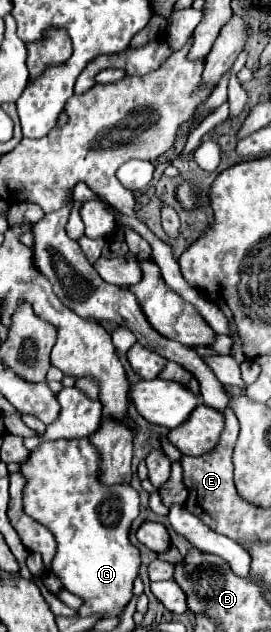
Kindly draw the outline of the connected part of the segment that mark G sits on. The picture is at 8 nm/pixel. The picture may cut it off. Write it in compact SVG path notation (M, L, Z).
M89 438L41 442L19 472L25 478L23 510L47 526L57 540L53 574L71 594L83 598L77 614L119 616L133 596L133 580L141 564L139 548L129 540L131 524L139 516L137 490L131 484L101 484L101 456Z

